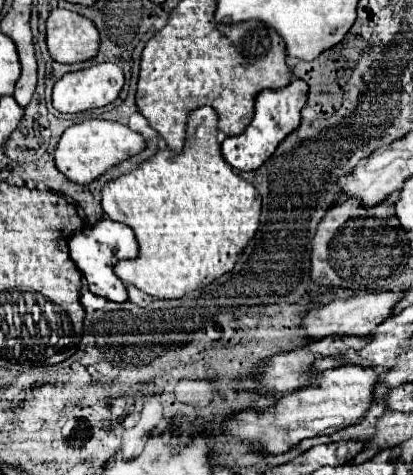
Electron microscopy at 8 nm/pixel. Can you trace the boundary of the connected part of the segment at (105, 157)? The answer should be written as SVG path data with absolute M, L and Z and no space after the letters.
M89 118L89 120L83 120L83 122L69 126L61 134L61 140L55 148L55 164L57 164L59 172L65 174L71 182L87 184L87 182L95 180L97 176L101 176L111 166L137 154L143 148L145 148L143 136L129 130L127 126L123 126L119 122L111 122L111 120Z

